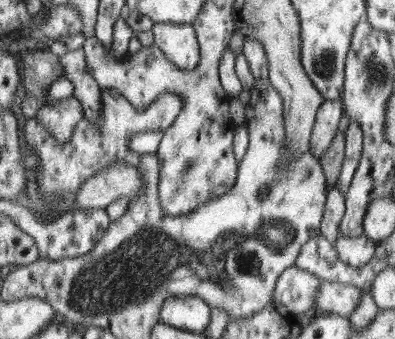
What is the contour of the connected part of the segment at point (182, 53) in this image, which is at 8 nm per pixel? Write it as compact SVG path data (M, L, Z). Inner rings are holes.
M156 23L152 31L154 44L161 47L161 51L164 51L177 67L181 67L181 71L195 69L200 59L200 51L192 24Z

